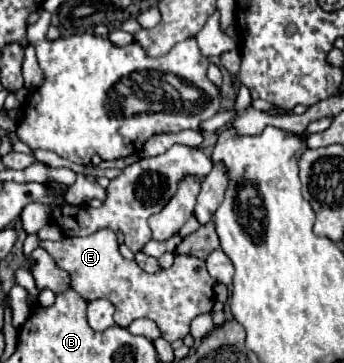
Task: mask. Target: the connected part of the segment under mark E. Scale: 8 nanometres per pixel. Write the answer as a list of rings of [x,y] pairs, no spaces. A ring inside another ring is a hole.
[[[101,229],[87,237],[65,237],[63,241],[41,241],[41,247],[53,257],[55,265],[69,273],[71,289],[75,289],[85,301],[93,299],[109,299],[115,305],[115,323],[119,327],[127,327],[131,321],[145,317],[157,323],[163,333],[163,339],[173,343],[183,339],[189,333],[189,323],[203,313],[211,313],[213,309],[213,285],[215,279],[207,273],[205,261],[193,255],[175,255],[175,263],[169,269],[159,269],[157,273],[143,271],[133,259],[125,259],[117,249],[117,239],[111,229]]]

